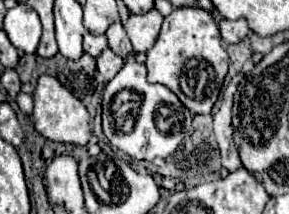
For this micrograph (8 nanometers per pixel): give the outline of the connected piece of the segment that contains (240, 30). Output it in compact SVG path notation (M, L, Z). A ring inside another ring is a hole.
M222 19L218 23L220 27L220 37L226 45L230 43L238 43L242 41L246 35L248 35L248 25L246 25L246 19L238 19L238 21L228 21L228 19Z

